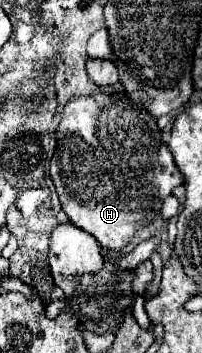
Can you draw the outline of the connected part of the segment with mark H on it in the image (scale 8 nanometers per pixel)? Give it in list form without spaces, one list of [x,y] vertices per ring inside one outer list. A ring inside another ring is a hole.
[[[97,91],[95,95],[83,95],[79,99],[69,99],[63,107],[63,113],[61,113],[61,121],[59,121],[59,127],[55,131],[55,139],[57,139],[57,147],[55,147],[55,153],[53,153],[53,159],[51,159],[51,179],[55,183],[55,189],[57,189],[57,195],[59,195],[59,201],[63,205],[63,211],[67,213],[69,221],[75,223],[77,227],[81,227],[83,231],[91,233],[101,247],[105,249],[111,249],[111,251],[121,251],[123,247],[129,245],[129,241],[133,239],[135,231],[143,225],[143,223],[149,223],[153,219],[159,217],[159,209],[157,205],[161,203],[153,203],[153,201],[165,201],[171,191],[183,183],[183,177],[177,169],[177,165],[173,163],[173,157],[171,157],[171,151],[167,149],[167,145],[163,145],[163,139],[161,139],[161,131],[157,127],[157,121],[153,119],[151,113],[147,113],[145,109],[139,109],[131,97],[125,93],[105,93],[105,91]]]

